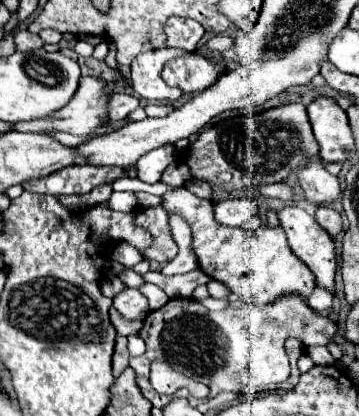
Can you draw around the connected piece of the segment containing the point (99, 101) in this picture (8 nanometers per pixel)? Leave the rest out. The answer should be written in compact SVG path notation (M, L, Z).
M82 77L80 79L80 87L76 91L76 95L58 111L54 111L52 115L44 117L44 119L34 119L34 121L20 121L16 123L16 131L22 133L56 133L56 131L64 131L64 133L74 133L74 135L86 135L90 131L94 131L96 127L100 127L104 121L108 121L108 97L104 95L104 81L96 79L96 77Z

